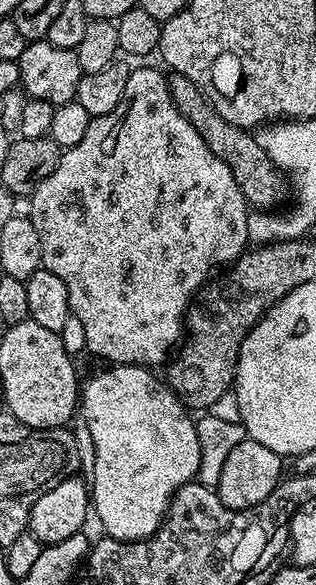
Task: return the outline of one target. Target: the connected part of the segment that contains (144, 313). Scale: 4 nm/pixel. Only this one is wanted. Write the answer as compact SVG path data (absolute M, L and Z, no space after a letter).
M132 68L129 83L125 83L125 95L121 95L121 103L117 103L117 107L113 107L109 115L101 115L91 120L89 131L85 131L81 143L77 143L77 147L72 149L62 150L55 170L38 185L30 196L32 201L31 222L33 227L37 227L37 235L41 239L42 268L53 271L53 275L57 275L61 283L65 283L65 291L69 291L72 318L76 322L79 320L88 347L97 356L104 357L107 360L104 362L116 365L156 367L155 365L161 364L162 366L168 360L172 350L180 344L185 333L187 306L191 304L204 282L212 276L211 269L218 270L236 261L249 245L246 233L249 206L237 185L237 180L234 179L229 167L217 155L213 155L213 152L205 145L205 140L201 139L201 135L194 130L193 123L185 119L184 115L181 115L181 112L174 106L168 78L164 70L159 69Z

